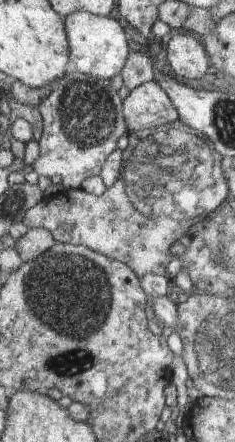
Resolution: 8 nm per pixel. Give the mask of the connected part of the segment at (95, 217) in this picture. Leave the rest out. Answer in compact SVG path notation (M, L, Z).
M182 121L173 122L169 126L161 126L161 130L145 130L145 132L132 132L129 133L130 144L123 150L123 168L121 168L121 178L112 188L108 188L101 196L93 196L89 192L81 189L69 189L65 190L58 195L51 198L45 198L37 206L31 207L31 209L23 216L21 222L25 222L25 225L29 229L34 227L47 228L50 233L54 235L56 243L72 243L73 245L84 245L91 251L103 254L110 259L116 259L129 267L133 268L140 277L145 274L157 274L166 275L167 266L171 264L171 260L174 259L171 254L171 246L179 240L179 238L185 238L185 234L189 234L189 230L194 230L205 218L210 218L209 212L205 212L205 208L201 206L201 192L205 188L209 188L211 184L215 184L215 162L217 162L217 146L213 145L213 142L209 141L209 138L205 134L201 133L201 130L194 130L193 126L187 126Z

